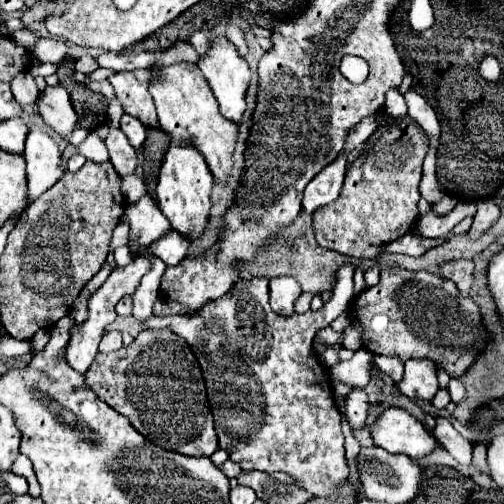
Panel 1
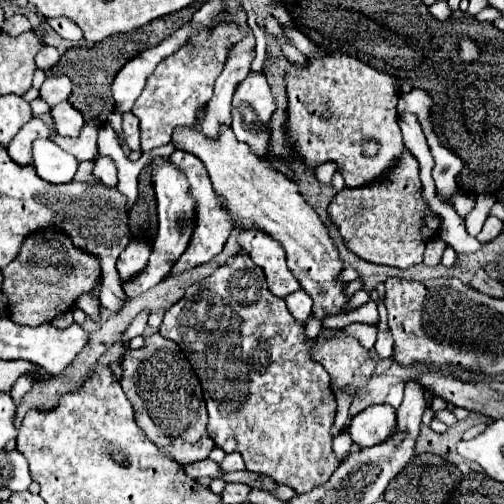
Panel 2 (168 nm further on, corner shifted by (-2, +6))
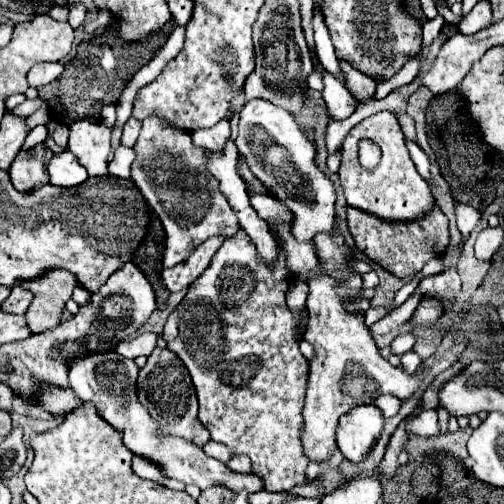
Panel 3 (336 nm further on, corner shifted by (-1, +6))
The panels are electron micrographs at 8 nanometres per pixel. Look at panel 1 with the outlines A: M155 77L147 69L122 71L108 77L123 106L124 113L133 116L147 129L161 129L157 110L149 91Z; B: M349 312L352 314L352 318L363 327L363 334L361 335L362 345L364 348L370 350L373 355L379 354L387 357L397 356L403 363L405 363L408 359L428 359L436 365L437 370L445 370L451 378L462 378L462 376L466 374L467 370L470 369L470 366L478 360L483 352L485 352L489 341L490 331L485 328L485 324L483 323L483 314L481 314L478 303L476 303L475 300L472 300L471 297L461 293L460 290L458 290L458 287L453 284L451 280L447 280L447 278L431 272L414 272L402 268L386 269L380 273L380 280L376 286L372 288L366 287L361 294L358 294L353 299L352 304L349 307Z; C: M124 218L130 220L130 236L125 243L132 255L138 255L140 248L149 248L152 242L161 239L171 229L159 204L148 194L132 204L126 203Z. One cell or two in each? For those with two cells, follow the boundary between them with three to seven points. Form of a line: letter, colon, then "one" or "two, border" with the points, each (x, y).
A: one
B: one
C: one

